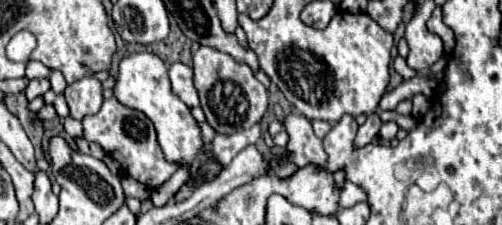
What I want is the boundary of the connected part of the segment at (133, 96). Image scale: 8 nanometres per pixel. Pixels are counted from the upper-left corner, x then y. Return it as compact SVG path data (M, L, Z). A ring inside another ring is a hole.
M140 52L140 54L132 54L132 56L124 58L118 68L118 84L114 86L114 96L124 106L138 108L152 120L152 124L156 128L156 136L158 136L158 146L162 148L168 162L176 162L176 164L188 168L190 176L180 186L180 190L174 194L174 202L186 200L186 196L190 196L190 192L194 188L198 188L200 184L210 182L214 176L218 176L222 166L214 160L212 150L206 150L202 130L200 130L198 122L194 120L190 108L186 104L182 104L178 100L178 96L172 94L170 80L168 80L168 68L156 54ZM198 170L204 172L204 176L200 180L194 178Z

